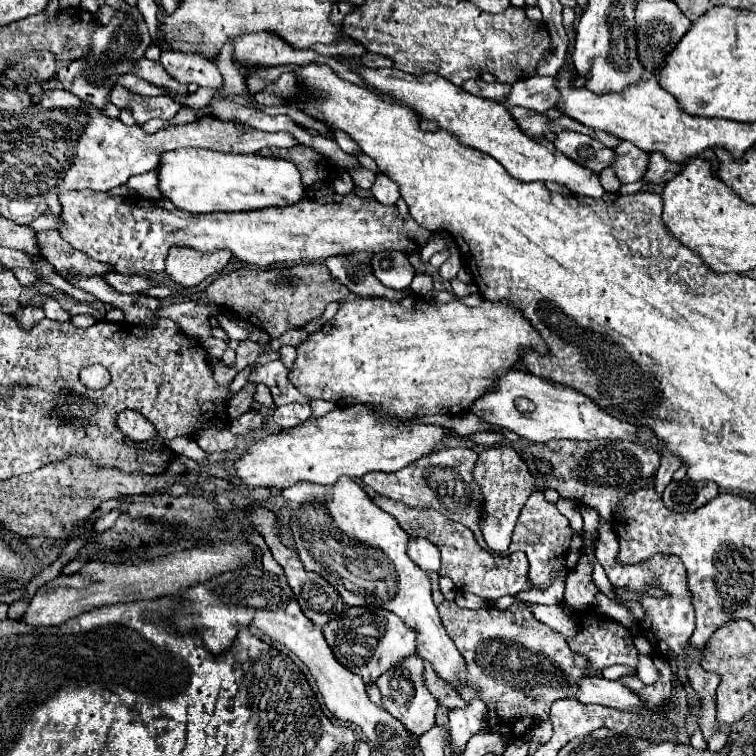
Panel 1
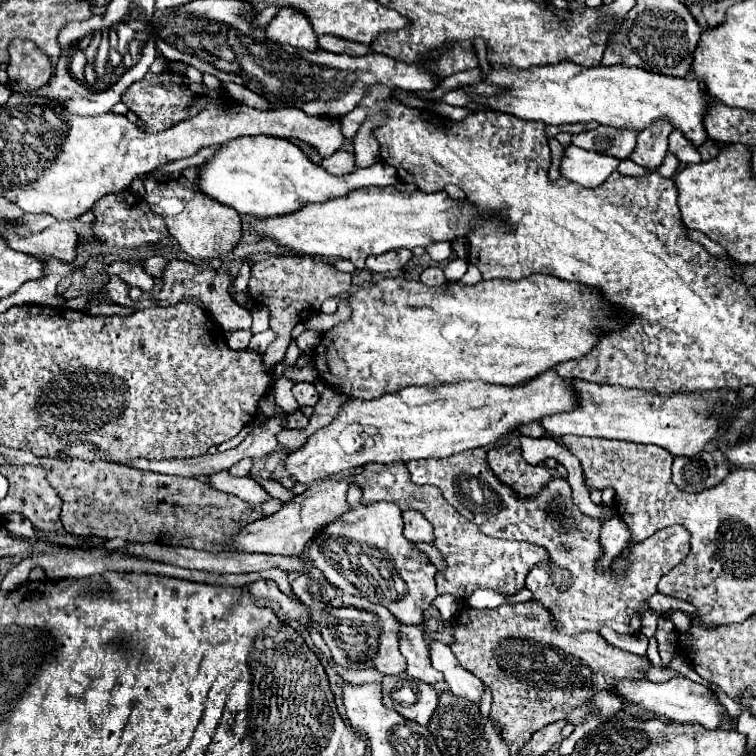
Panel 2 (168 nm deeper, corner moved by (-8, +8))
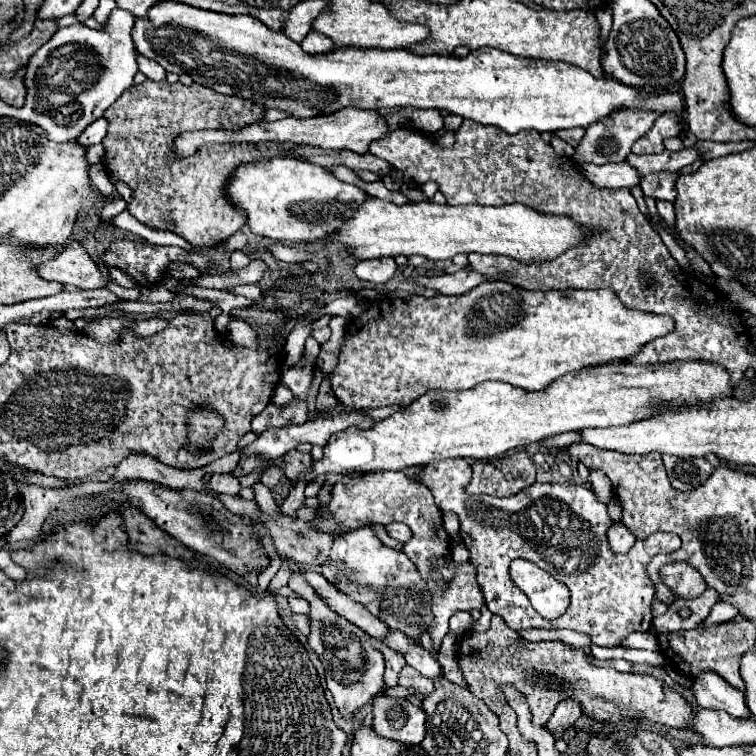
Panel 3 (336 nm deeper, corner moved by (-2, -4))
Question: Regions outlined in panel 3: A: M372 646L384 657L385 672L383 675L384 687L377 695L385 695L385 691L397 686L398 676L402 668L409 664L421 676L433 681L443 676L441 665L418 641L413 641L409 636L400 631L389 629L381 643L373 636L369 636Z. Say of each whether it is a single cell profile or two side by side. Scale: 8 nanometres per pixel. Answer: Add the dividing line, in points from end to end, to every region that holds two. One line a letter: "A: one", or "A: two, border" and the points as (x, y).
A: two, border (382, 642), (397, 651), (406, 663)

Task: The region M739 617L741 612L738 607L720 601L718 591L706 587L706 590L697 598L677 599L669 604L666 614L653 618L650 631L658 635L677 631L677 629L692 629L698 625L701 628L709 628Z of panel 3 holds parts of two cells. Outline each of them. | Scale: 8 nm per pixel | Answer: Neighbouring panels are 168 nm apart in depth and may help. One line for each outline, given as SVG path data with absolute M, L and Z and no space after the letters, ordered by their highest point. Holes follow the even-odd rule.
M706 587L706 590L697 598L677 599L669 604L666 614L653 618L650 631L658 635L677 631L677 629L696 628L710 615L711 609L718 601L720 601L720 594L709 587Z
M718 601L711 609L710 615L699 626L701 628L714 627L721 622L739 619L739 617L741 617L741 612L739 612L738 607Z

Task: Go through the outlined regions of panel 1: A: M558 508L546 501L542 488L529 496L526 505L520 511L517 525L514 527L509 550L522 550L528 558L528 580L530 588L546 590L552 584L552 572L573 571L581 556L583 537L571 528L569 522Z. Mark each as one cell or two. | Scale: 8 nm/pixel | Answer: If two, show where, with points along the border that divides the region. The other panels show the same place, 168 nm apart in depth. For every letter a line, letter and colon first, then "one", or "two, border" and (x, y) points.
A: one

